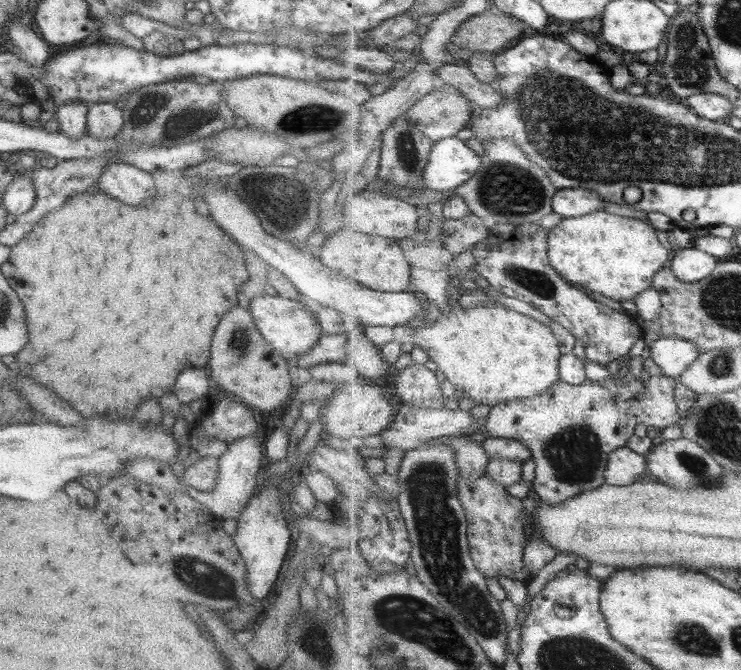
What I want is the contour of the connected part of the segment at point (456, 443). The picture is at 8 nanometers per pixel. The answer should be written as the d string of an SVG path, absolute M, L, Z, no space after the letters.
M463 435L438 438L429 445L436 446L436 444L450 444L454 448L461 474L466 479L476 480L486 476L491 460L483 442L474 442L472 438Z

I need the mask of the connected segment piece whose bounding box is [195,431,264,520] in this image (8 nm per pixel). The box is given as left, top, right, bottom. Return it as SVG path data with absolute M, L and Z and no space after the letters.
M259 431L229 443L227 451L220 457L216 487L212 489L211 494L196 493L195 499L223 520L237 519L246 508L249 499L259 490L256 476L258 476L258 470L263 467L264 456L260 447L262 444L264 444L263 433Z

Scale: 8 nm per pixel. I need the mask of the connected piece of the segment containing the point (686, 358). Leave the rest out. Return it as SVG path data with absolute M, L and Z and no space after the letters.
M662 337L651 344L651 358L662 369L662 374L680 380L688 368L700 358L700 347L695 342L690 342L680 337Z

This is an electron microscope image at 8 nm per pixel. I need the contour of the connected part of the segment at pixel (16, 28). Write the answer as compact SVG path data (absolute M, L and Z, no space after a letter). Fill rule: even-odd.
M12 24L7 26L8 35L12 38L12 42L20 48L20 52L26 56L26 60L30 60L32 66L44 66L44 62L48 62L48 58L52 56L50 48L52 45L46 42L44 38L40 38L36 32L22 24Z

